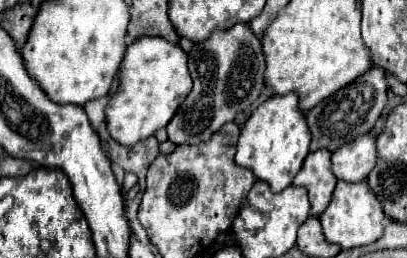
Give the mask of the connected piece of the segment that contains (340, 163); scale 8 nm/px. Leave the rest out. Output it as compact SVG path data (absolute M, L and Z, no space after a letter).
M365 134L349 144L343 144L331 156L331 170L337 180L343 182L361 182L373 170L377 160L375 136Z

